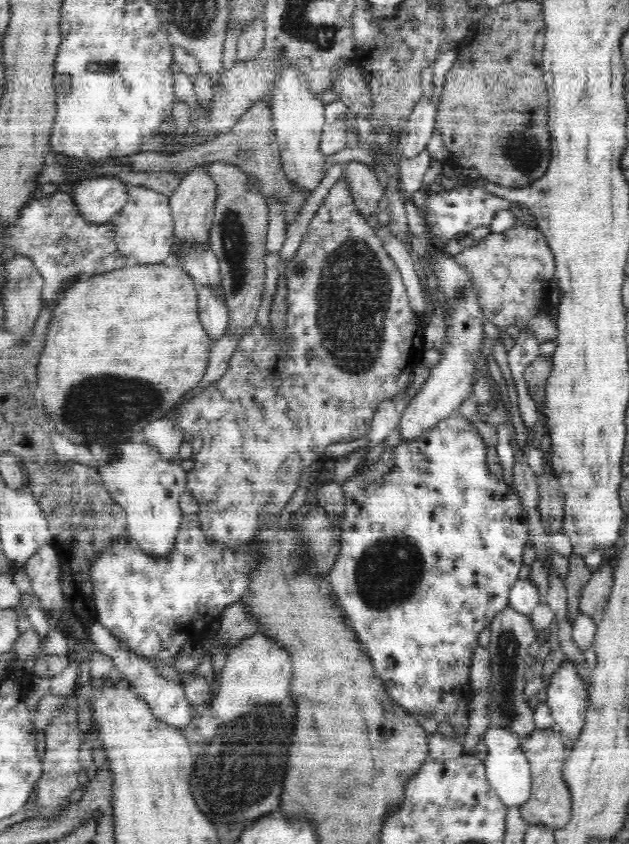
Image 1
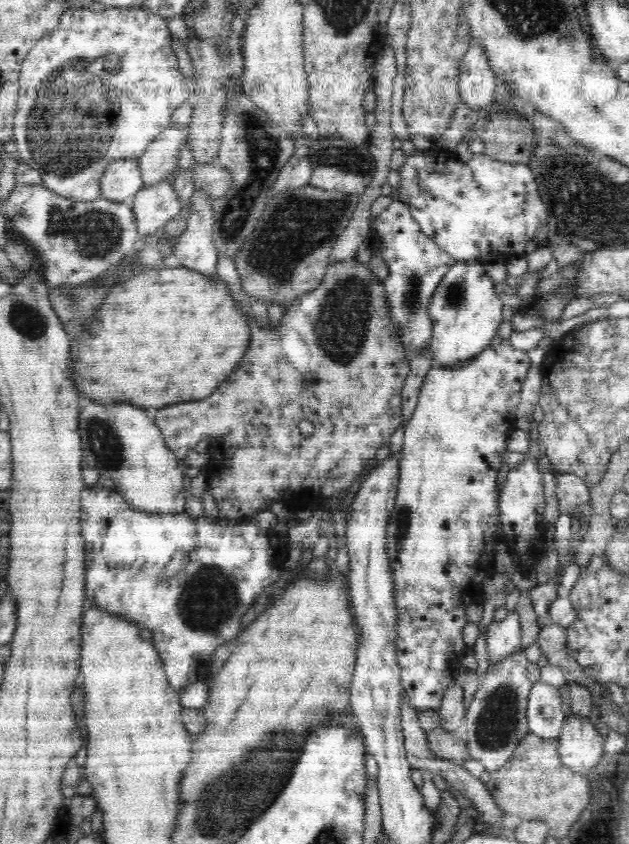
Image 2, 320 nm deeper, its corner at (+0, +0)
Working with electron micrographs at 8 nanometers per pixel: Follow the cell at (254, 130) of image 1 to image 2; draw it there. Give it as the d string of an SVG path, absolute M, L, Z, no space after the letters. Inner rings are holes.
M310 184L270 199L254 232L232 258L242 290L249 294L252 302L280 304L286 311L299 295L314 290L326 274L334 242L352 220L358 203L359 194L324 190Z

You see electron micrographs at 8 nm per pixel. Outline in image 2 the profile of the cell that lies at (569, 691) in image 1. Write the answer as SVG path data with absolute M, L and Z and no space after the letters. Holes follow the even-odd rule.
M572 713L558 736L558 753L564 766L588 775L600 766L604 756L604 730L592 725L589 718Z

